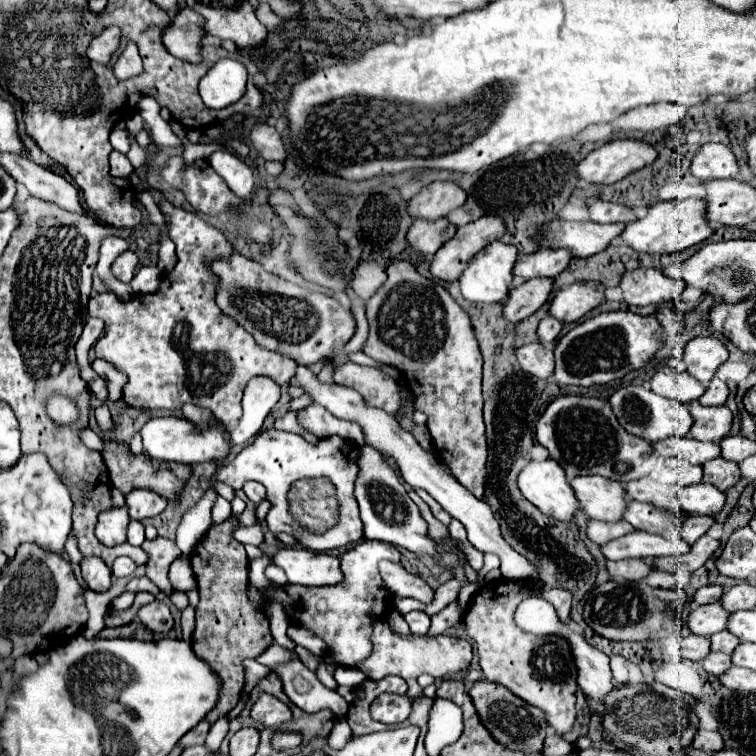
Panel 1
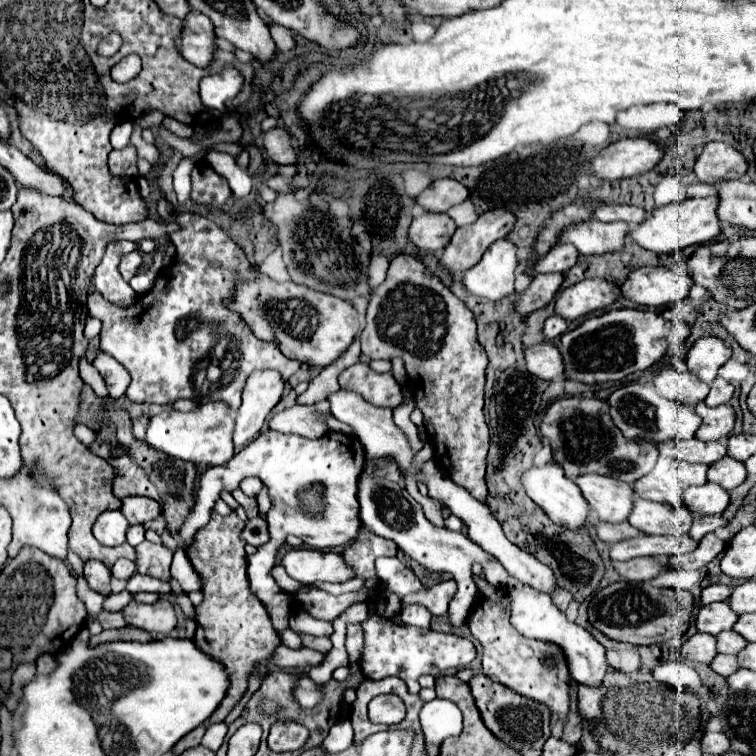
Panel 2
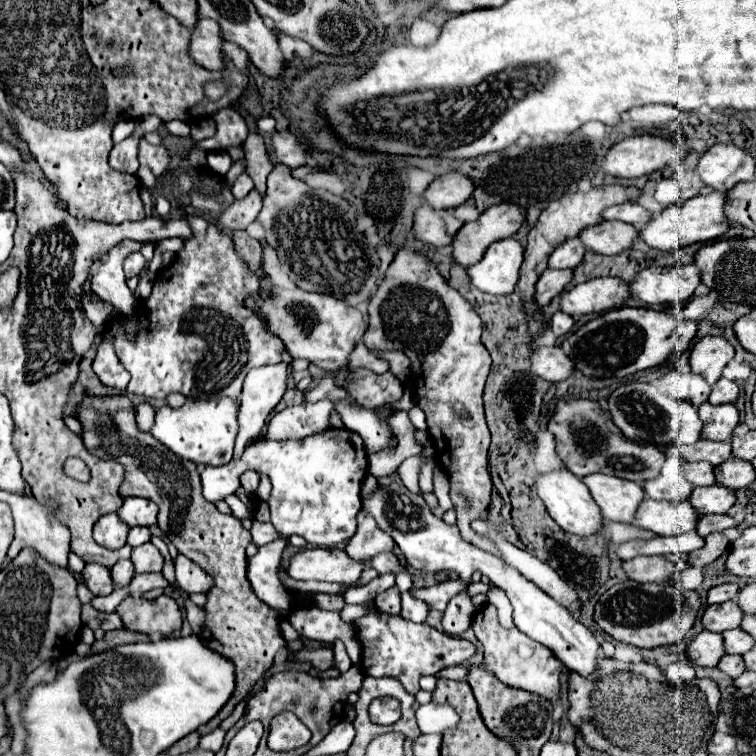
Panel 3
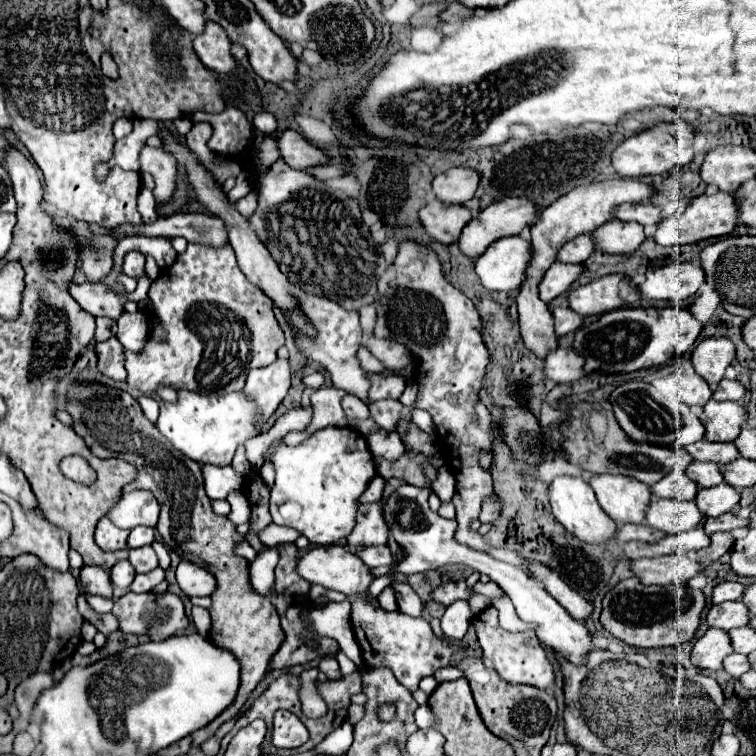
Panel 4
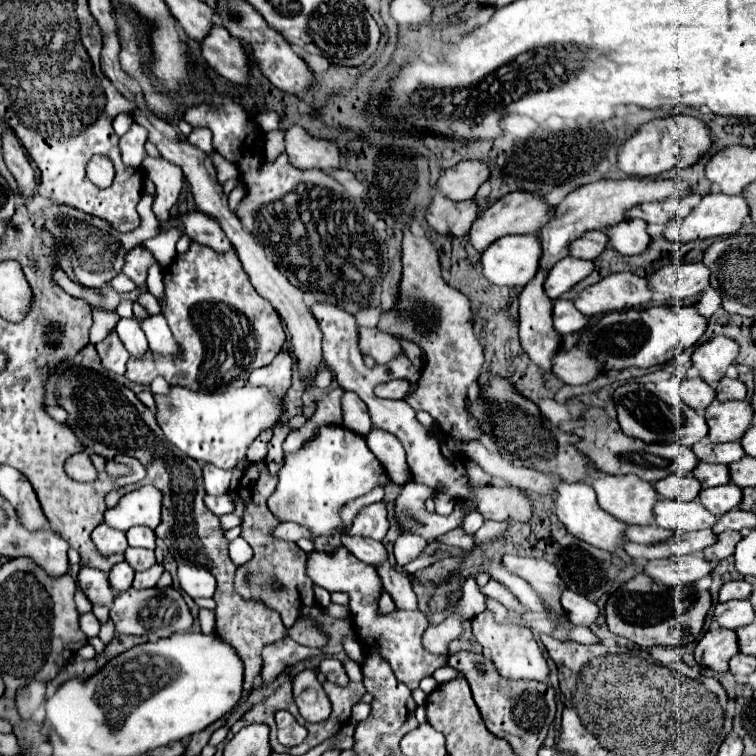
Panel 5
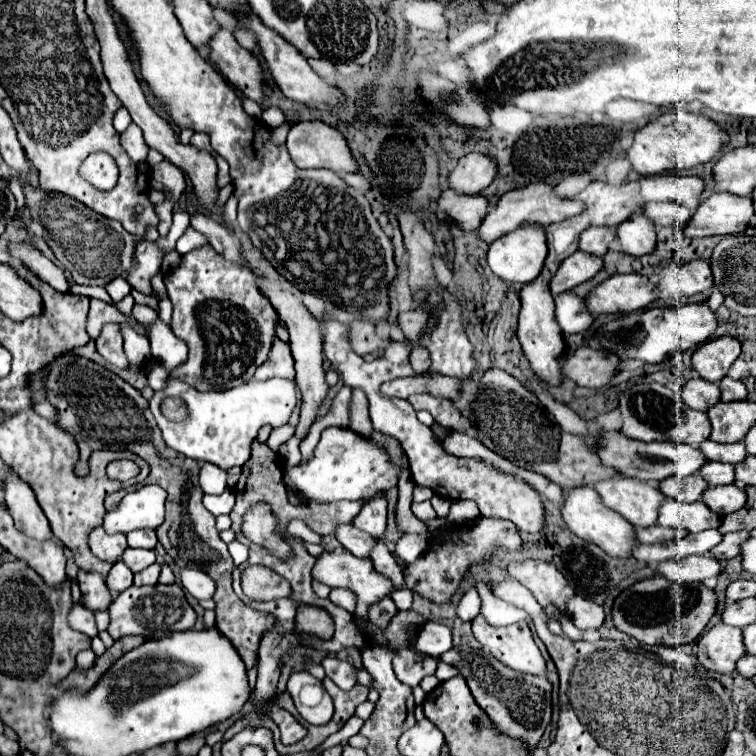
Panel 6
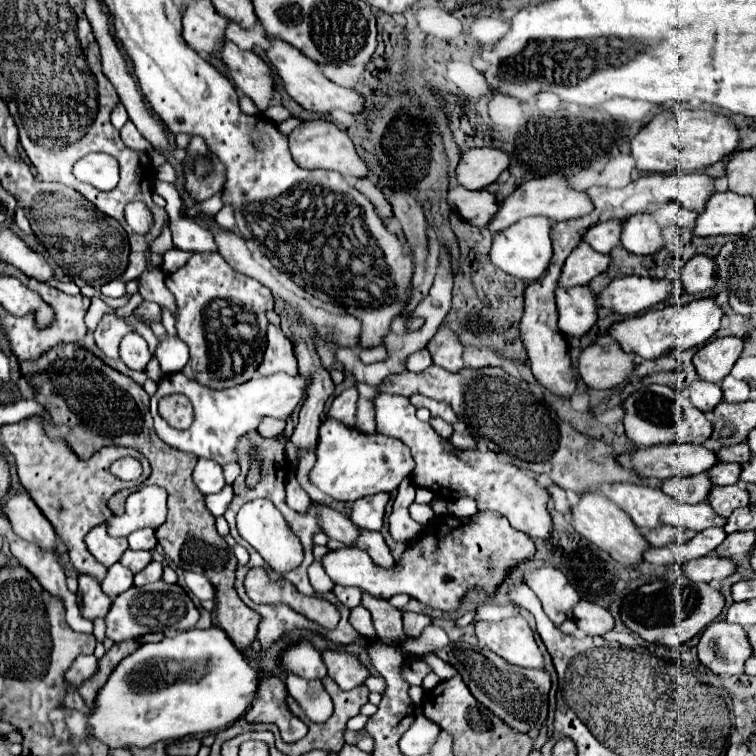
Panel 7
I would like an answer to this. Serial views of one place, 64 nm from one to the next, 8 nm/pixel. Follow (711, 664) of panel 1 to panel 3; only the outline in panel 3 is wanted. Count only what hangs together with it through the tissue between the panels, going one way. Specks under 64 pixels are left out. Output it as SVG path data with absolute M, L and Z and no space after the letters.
M726 654L726 656L720 658L718 670L722 670L724 674L728 674L730 678L738 678L746 668L744 668L742 656L728 656L728 654Z

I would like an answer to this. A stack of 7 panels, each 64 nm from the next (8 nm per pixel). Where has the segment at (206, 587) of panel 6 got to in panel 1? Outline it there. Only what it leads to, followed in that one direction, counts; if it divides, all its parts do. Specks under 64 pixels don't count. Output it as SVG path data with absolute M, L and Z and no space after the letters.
M178 558L178 560L172 562L170 572L168 572L168 578L170 578L172 588L176 588L176 590L188 592L188 590L196 588L196 578L194 578L192 566L190 566L190 562L186 562L182 558Z

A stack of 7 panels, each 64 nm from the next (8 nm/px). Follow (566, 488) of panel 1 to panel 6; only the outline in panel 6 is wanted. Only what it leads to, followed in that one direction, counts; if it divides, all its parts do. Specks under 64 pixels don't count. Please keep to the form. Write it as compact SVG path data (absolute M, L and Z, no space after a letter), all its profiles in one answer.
M580 486L580 488L568 490L562 504L560 504L560 514L562 514L562 520L566 522L566 526L570 528L572 534L576 534L582 540L588 540L588 542L596 544L598 548L602 548L604 552L608 552L614 558L628 558L632 546L636 544L634 526L628 524L614 510L606 508L600 502L600 496L592 486Z

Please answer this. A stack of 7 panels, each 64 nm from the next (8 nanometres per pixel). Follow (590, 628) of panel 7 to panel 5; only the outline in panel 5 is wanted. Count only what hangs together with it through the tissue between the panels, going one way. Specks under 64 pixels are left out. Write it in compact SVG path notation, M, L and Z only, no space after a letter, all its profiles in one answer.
M564 588L562 590L562 608L568 612L568 618L576 626L590 626L598 616L598 606L588 598Z

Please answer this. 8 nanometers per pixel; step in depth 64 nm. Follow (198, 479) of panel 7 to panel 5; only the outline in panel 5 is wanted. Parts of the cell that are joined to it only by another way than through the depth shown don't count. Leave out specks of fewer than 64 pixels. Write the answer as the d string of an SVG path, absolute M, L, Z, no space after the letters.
M212 464L204 466L204 488L210 496L222 496L228 492L232 480L232 470L222 470Z

